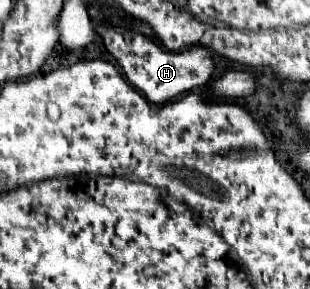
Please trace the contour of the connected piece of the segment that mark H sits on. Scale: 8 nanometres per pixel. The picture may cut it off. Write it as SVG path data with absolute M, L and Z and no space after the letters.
M102 27L98 29L102 35L105 48L112 53L112 57L118 61L118 65L124 69L124 75L128 81L140 89L152 103L166 103L182 93L188 93L196 87L202 87L208 83L212 75L212 59L206 49L188 49L188 51L166 51L146 39L144 35L129 31L124 33L114 27Z

